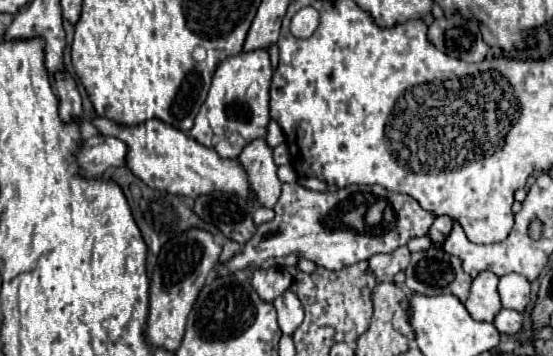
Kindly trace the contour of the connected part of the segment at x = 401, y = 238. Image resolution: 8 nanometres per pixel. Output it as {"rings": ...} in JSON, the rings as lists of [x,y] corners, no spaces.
{"rings":[[[297,182],[283,184],[275,214],[277,216],[271,222],[257,228],[255,236],[243,246],[243,252],[223,264],[219,276],[245,268],[289,268],[295,266],[301,256],[327,270],[341,270],[361,260],[369,260],[375,254],[393,252],[415,236],[425,236],[435,220],[435,216],[423,210],[413,196],[389,192],[381,186],[345,186],[339,190],[313,192]]]}

